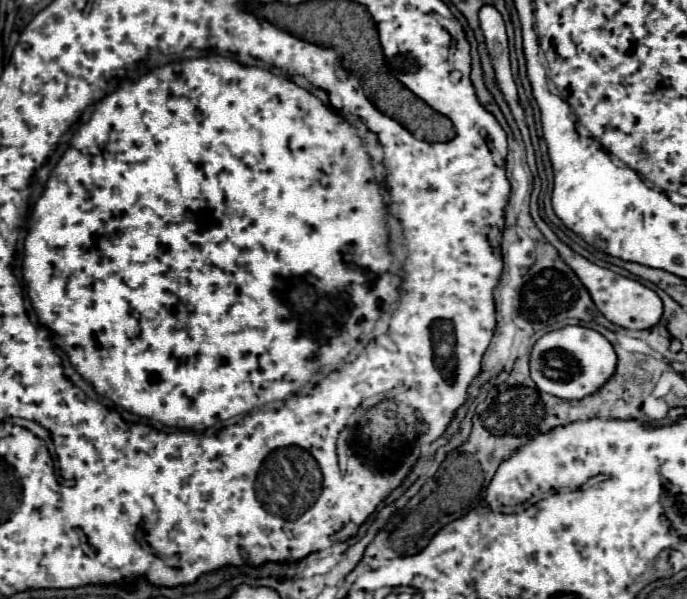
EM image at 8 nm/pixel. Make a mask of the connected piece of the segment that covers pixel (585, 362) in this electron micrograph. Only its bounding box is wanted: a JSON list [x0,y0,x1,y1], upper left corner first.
[530,325,616,399]

